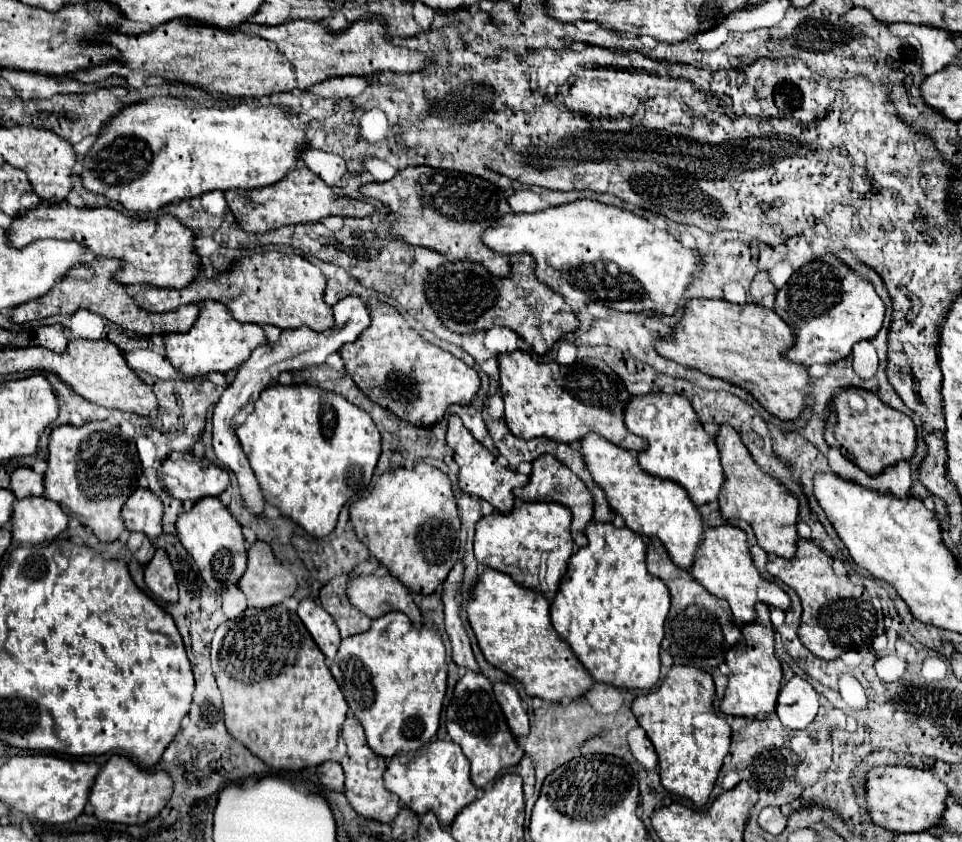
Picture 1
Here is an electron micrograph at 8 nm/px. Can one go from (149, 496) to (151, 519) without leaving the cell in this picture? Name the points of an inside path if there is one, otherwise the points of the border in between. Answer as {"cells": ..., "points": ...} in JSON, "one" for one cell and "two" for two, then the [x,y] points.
{"cells":"one","points":[[153,508]]}

